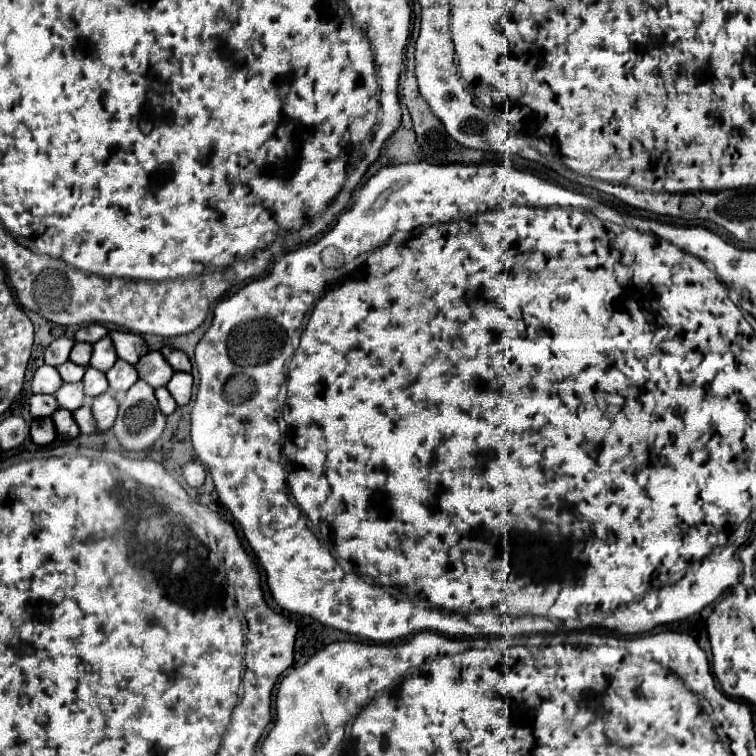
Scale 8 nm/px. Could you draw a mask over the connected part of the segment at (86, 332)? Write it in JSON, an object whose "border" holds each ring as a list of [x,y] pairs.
{"border":[[[86,325],[76,333],[76,341],[88,341],[88,343],[96,343],[102,337],[108,335],[108,329],[104,325]]]}

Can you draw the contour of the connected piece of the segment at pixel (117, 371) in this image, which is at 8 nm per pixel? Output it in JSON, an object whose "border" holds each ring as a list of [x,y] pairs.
{"border":[[[116,361],[114,367],[106,373],[106,379],[110,381],[110,389],[114,393],[120,393],[120,391],[128,391],[138,381],[138,373],[134,365],[128,365],[126,361]]]}

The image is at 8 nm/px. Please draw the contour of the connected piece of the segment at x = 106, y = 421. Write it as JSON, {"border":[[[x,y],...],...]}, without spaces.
{"border":[[[106,391],[92,399],[92,415],[94,415],[98,431],[110,429],[116,421],[116,413],[118,413],[118,403],[116,403],[112,391]]]}

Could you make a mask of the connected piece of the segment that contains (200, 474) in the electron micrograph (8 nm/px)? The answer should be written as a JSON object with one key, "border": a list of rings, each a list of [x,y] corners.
{"border":[[[190,461],[184,465],[184,479],[190,487],[202,487],[204,483],[204,477],[206,477],[206,471],[204,471],[204,465],[198,463],[198,461]]]}

